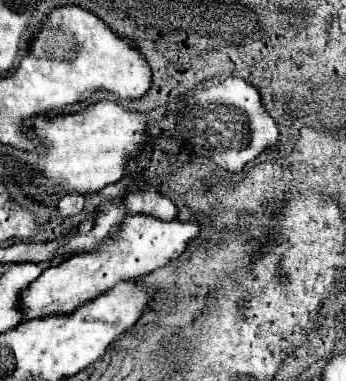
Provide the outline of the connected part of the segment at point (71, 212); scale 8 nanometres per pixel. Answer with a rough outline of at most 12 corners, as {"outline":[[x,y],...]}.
{"outline":[[61,196],[57,210],[69,218],[83,210],[83,196]]}

